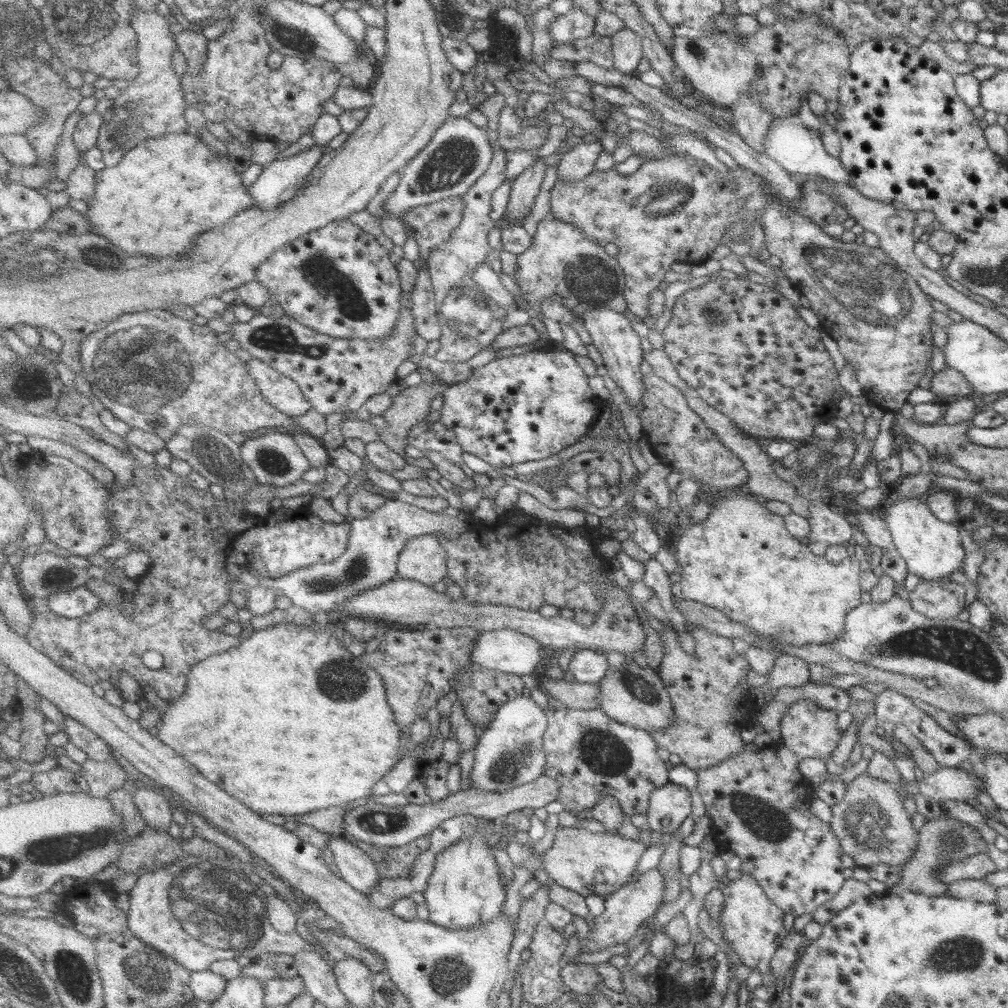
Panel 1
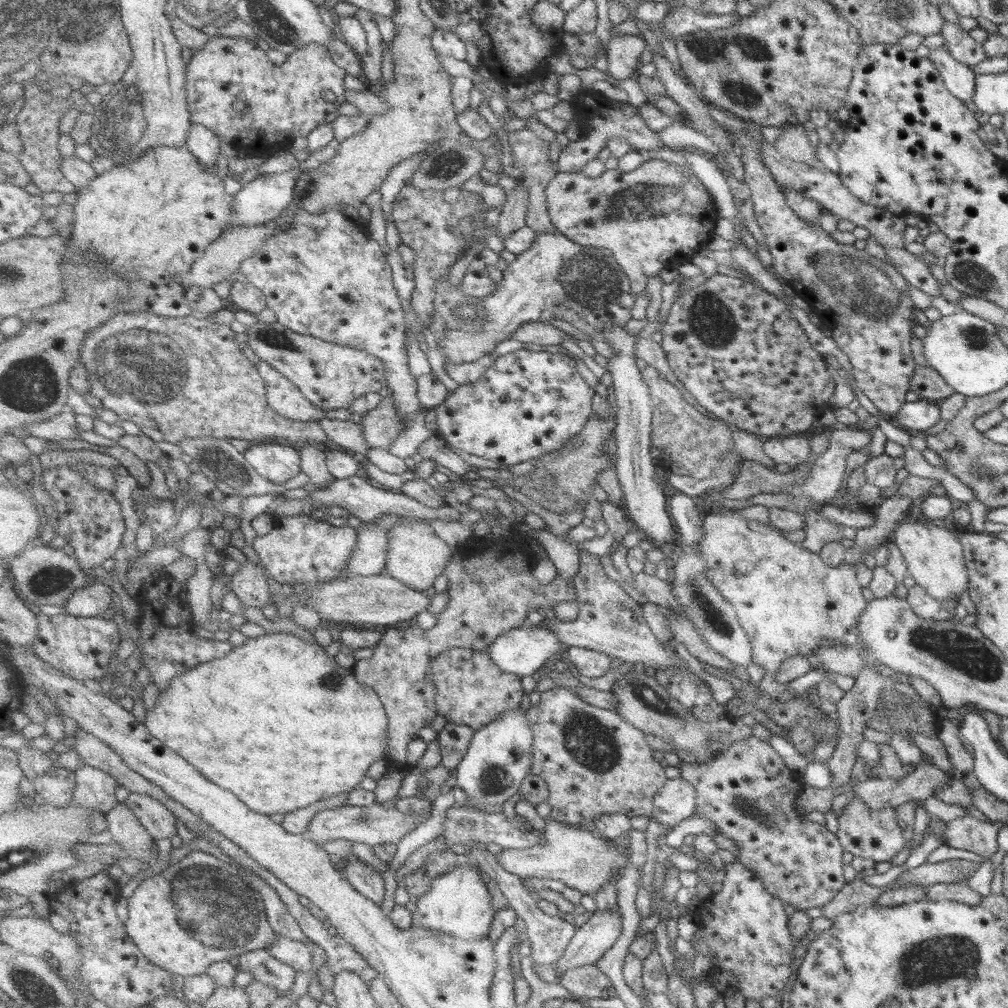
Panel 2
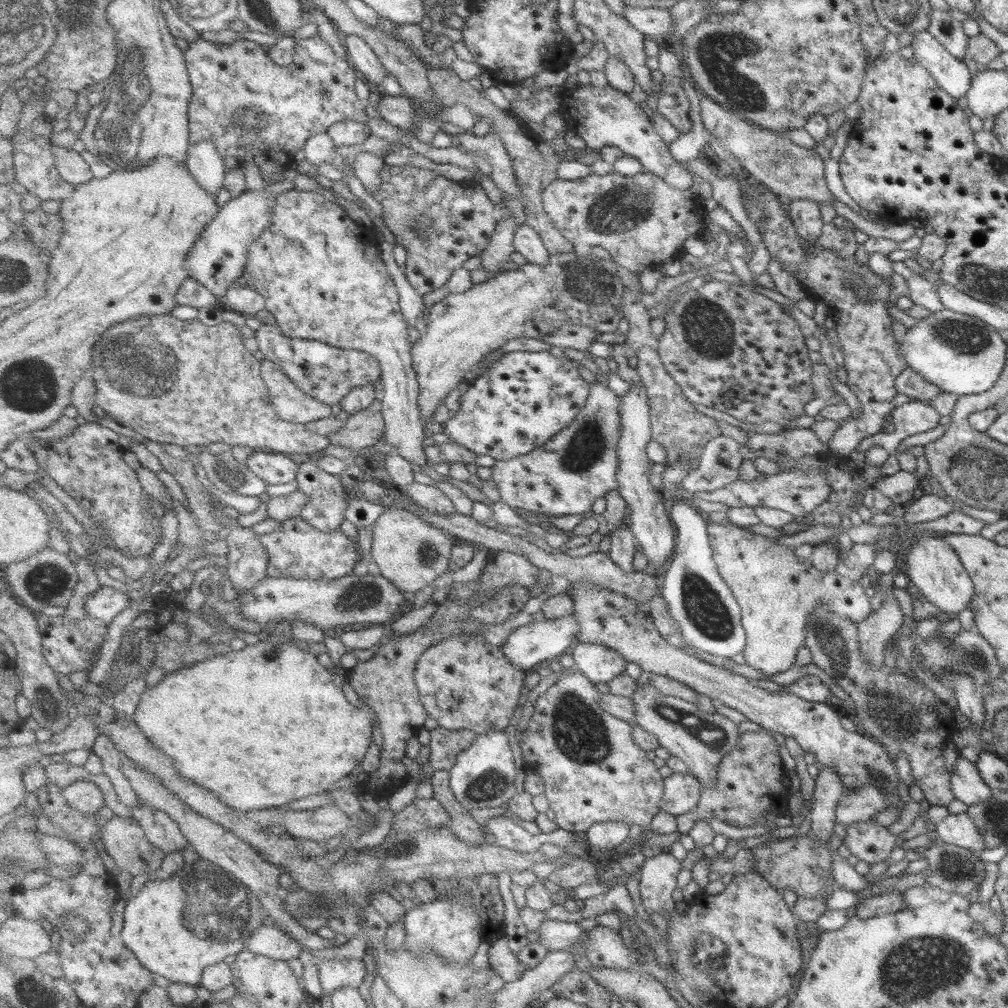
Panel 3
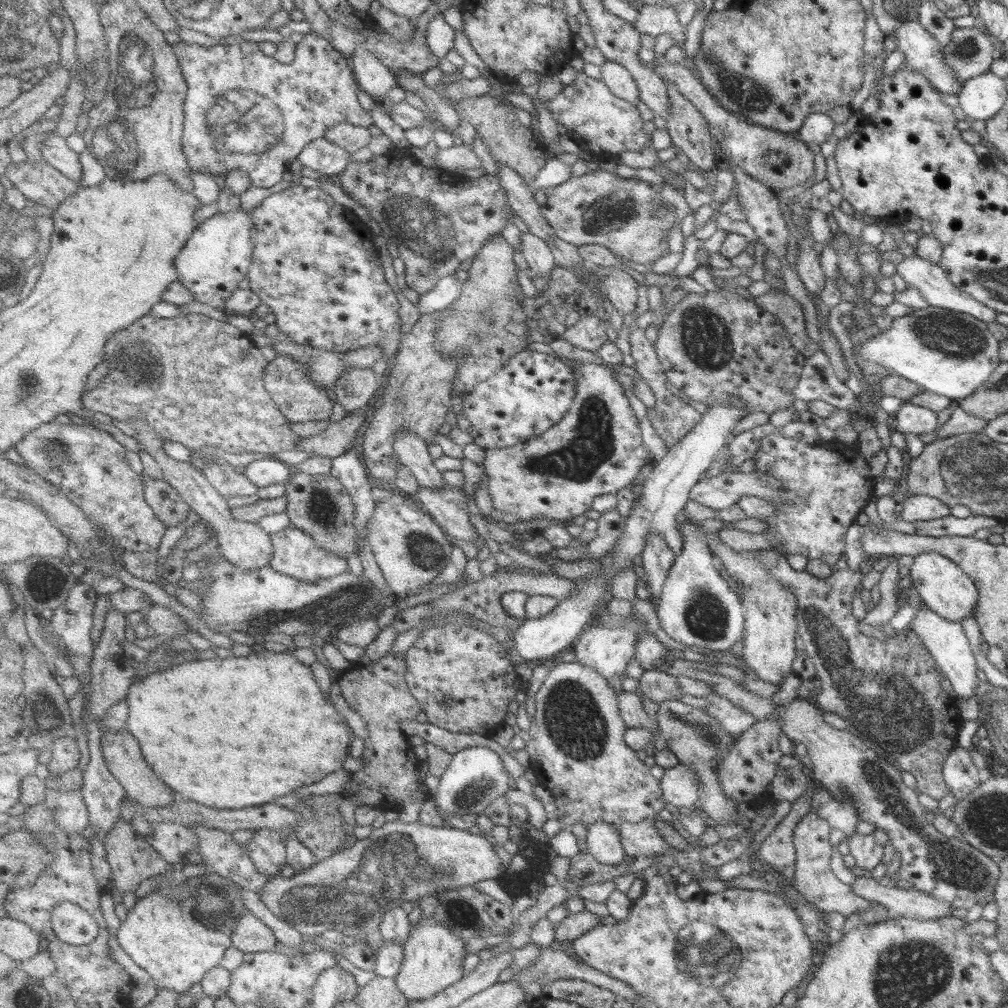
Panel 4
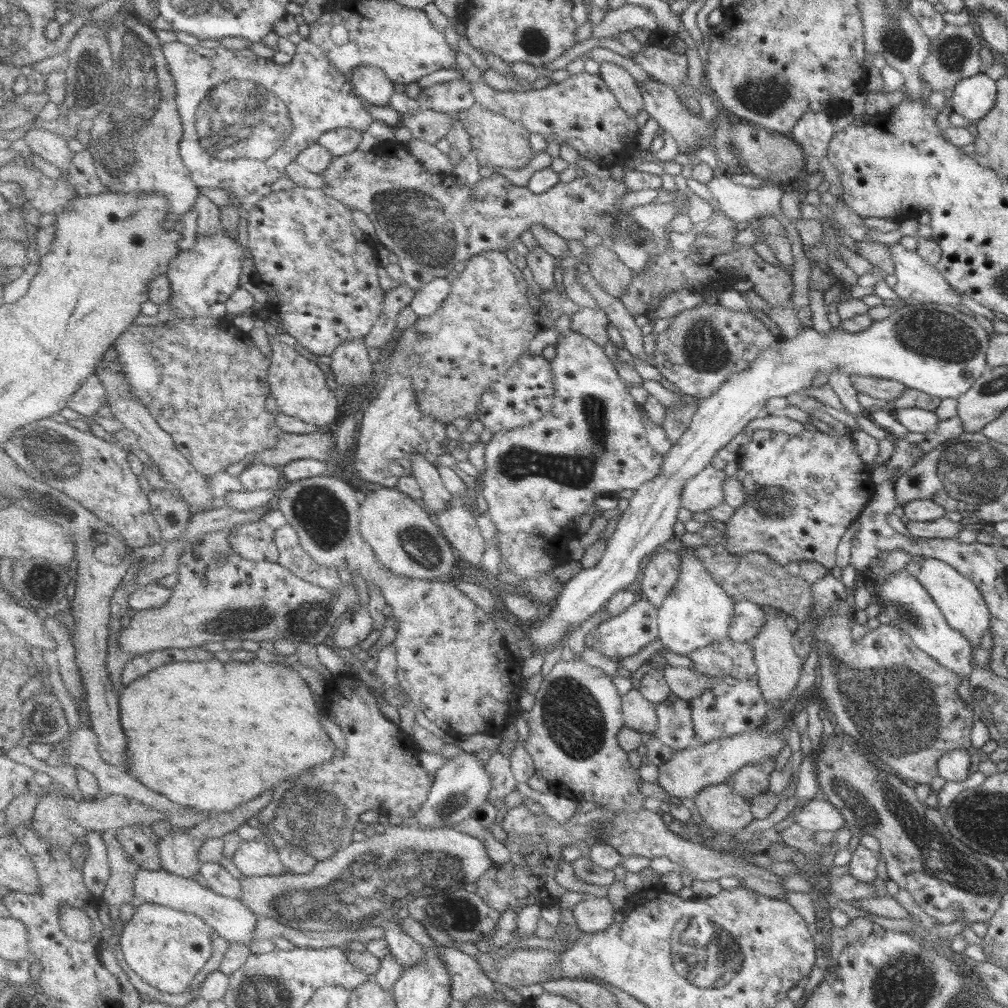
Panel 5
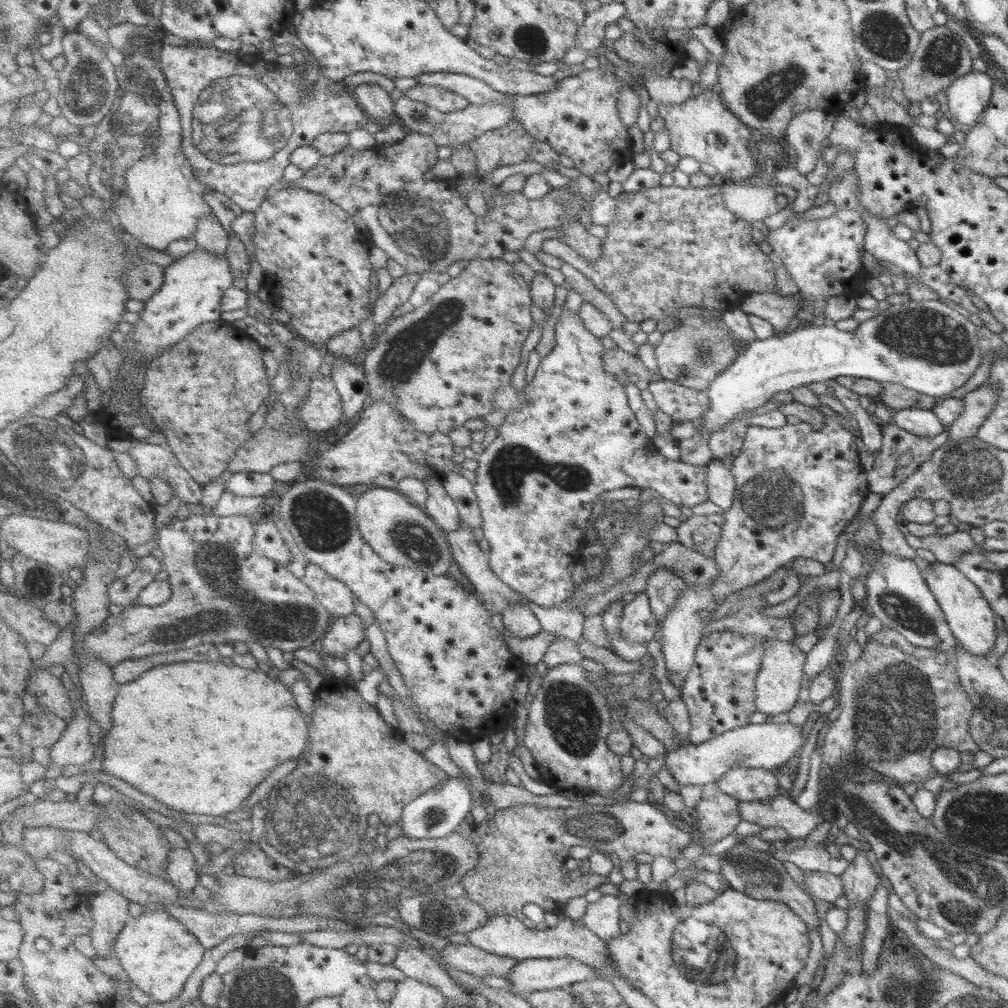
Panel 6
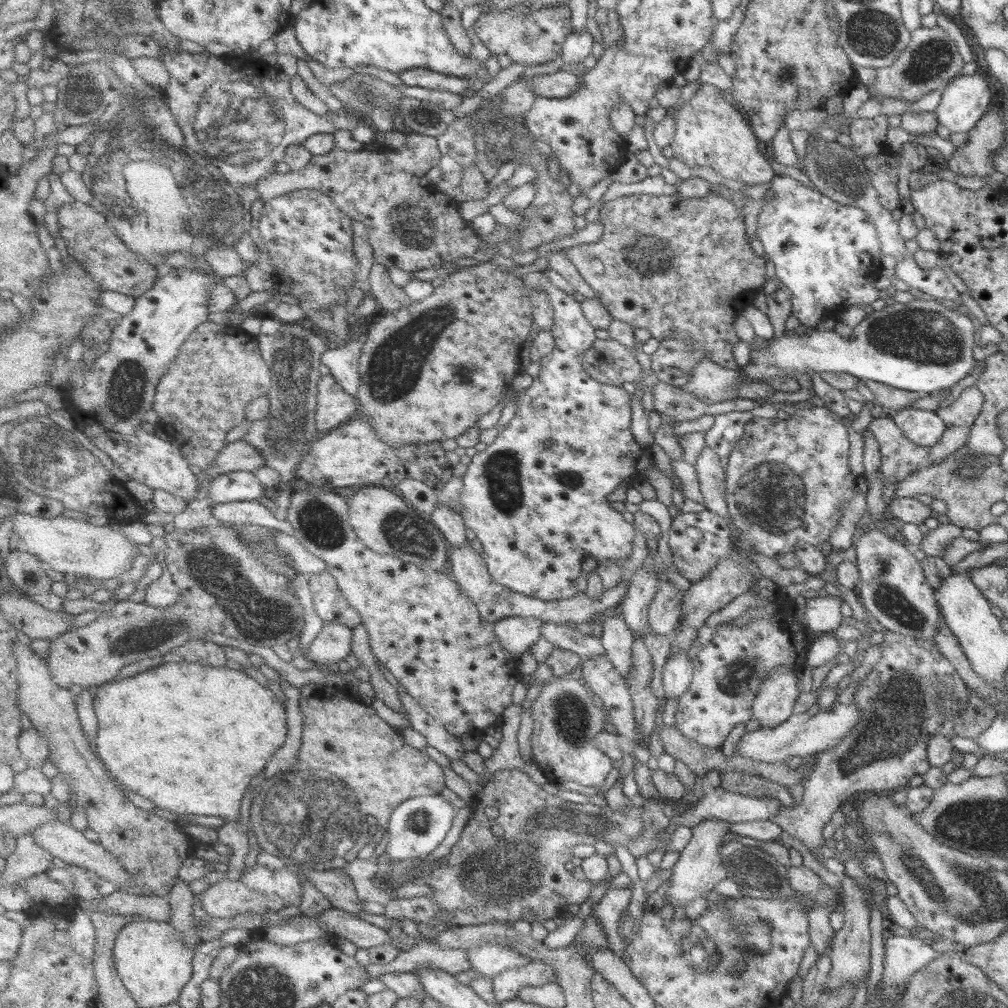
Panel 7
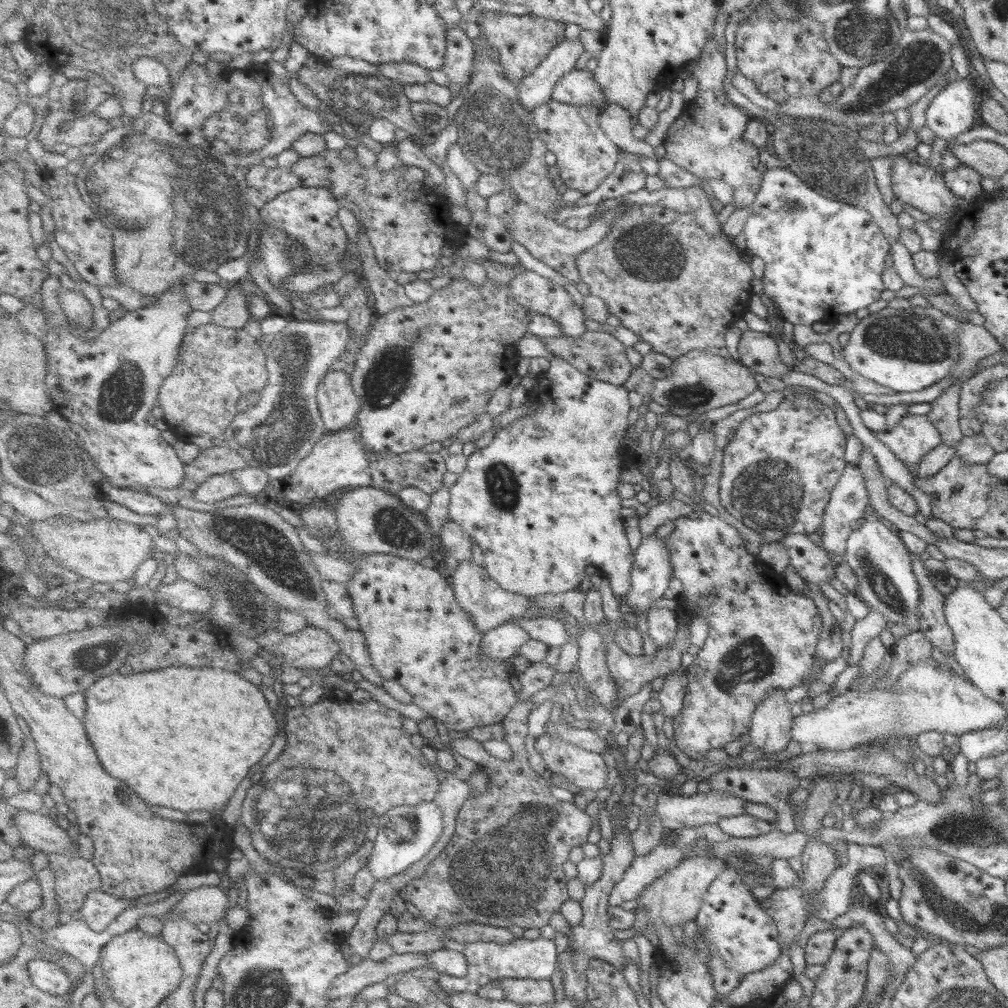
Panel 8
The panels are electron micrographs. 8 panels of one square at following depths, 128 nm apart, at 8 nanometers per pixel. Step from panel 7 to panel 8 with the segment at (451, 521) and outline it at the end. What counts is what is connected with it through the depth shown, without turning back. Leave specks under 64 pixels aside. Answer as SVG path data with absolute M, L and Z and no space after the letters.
M450 518L446 524L443 524L441 538L445 554L454 556L460 563L474 558L473 536L454 519Z

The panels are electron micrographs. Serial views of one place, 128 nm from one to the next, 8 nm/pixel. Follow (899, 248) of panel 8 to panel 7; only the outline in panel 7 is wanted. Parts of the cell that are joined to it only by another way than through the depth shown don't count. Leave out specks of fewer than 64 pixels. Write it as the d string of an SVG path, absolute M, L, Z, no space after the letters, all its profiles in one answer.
M912 257L898 261L895 268L897 277L909 287L926 292L933 299L953 300L960 304L960 293L950 283L941 267L922 269L916 265Z

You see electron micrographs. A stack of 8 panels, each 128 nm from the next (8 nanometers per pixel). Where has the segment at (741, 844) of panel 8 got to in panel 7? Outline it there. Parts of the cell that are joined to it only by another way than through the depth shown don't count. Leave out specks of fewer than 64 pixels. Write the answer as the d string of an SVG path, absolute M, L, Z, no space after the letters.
M632 885L623 886L620 889L611 889L608 894L601 900L601 903L595 910L595 915L603 922L605 926L609 941L610 948L616 951L619 957L627 957L627 946L629 945L624 941L624 936L618 930L621 926L620 918L624 914L624 910L630 906L632 902Z

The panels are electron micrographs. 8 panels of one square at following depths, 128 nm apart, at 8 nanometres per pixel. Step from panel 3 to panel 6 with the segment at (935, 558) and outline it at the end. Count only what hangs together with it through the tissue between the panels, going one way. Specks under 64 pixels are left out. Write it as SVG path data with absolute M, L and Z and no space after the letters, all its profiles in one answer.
M935 561L929 563L921 575L926 580L928 589L936 598L946 618L949 630L956 641L970 654L986 657L995 648L996 616L984 599L982 592L952 564Z

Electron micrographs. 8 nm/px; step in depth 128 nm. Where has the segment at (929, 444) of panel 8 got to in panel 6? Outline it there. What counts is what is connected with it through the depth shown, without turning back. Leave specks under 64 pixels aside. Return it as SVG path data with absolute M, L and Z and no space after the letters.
M916 408L897 410L894 423L919 437L936 436L946 428L933 410Z

